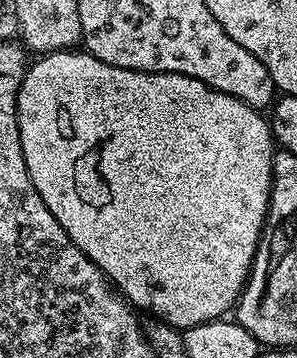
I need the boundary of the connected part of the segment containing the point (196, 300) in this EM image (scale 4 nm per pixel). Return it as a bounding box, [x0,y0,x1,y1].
[18,49,276,328]

